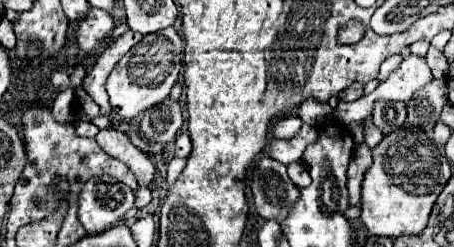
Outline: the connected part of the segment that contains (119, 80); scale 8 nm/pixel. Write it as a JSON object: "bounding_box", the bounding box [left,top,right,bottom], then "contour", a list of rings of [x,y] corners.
{"bounding_box":[106,27,182,119],"contour":[[[166,27],[162,31],[144,35],[140,43],[136,43],[112,69],[106,79],[106,93],[110,97],[112,109],[122,119],[132,119],[138,113],[158,105],[170,95],[170,89],[178,81],[178,73],[182,67],[182,39],[174,31],[174,27]]]}

